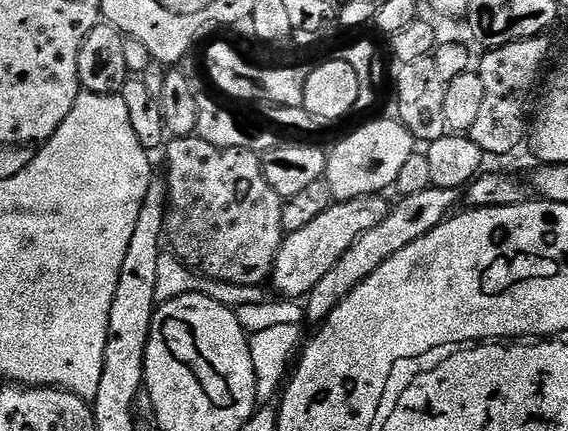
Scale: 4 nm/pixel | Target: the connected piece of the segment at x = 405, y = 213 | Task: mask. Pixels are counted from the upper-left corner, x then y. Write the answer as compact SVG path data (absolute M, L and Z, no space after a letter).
M431 185L430 188L416 195L401 198L397 202L399 205L391 204L389 215L382 222L376 223L376 227L364 231L364 235L360 235L360 239L356 239L356 243L352 243L352 247L348 247L348 251L344 251L340 259L336 259L336 267L332 267L332 271L328 271L328 275L324 275L324 279L320 279L316 287L312 287L312 291L304 301L305 320L310 323L311 321L315 323L326 321L328 315L336 311L339 303L356 286L364 283L364 279L368 279L368 275L372 275L372 271L376 271L380 263L392 259L396 251L404 251L408 243L416 243L416 239L428 235L428 231L435 229L441 221L445 221L459 208L458 201L460 205L459 190L441 189Z

